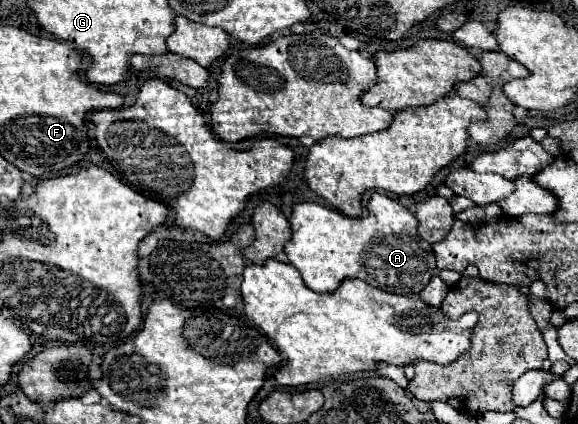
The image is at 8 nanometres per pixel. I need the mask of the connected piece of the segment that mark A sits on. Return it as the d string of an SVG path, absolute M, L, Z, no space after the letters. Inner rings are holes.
M372 193L364 217L356 217L356 219L346 217L318 203L298 203L294 205L290 225L292 225L292 241L286 245L284 251L290 263L300 271L306 285L316 293L332 293L340 287L344 279L352 277L352 279L362 279L368 285L374 285L388 293L418 295L438 271L432 245L424 241L418 233L418 225L420 225L418 219L404 205L380 193Z

